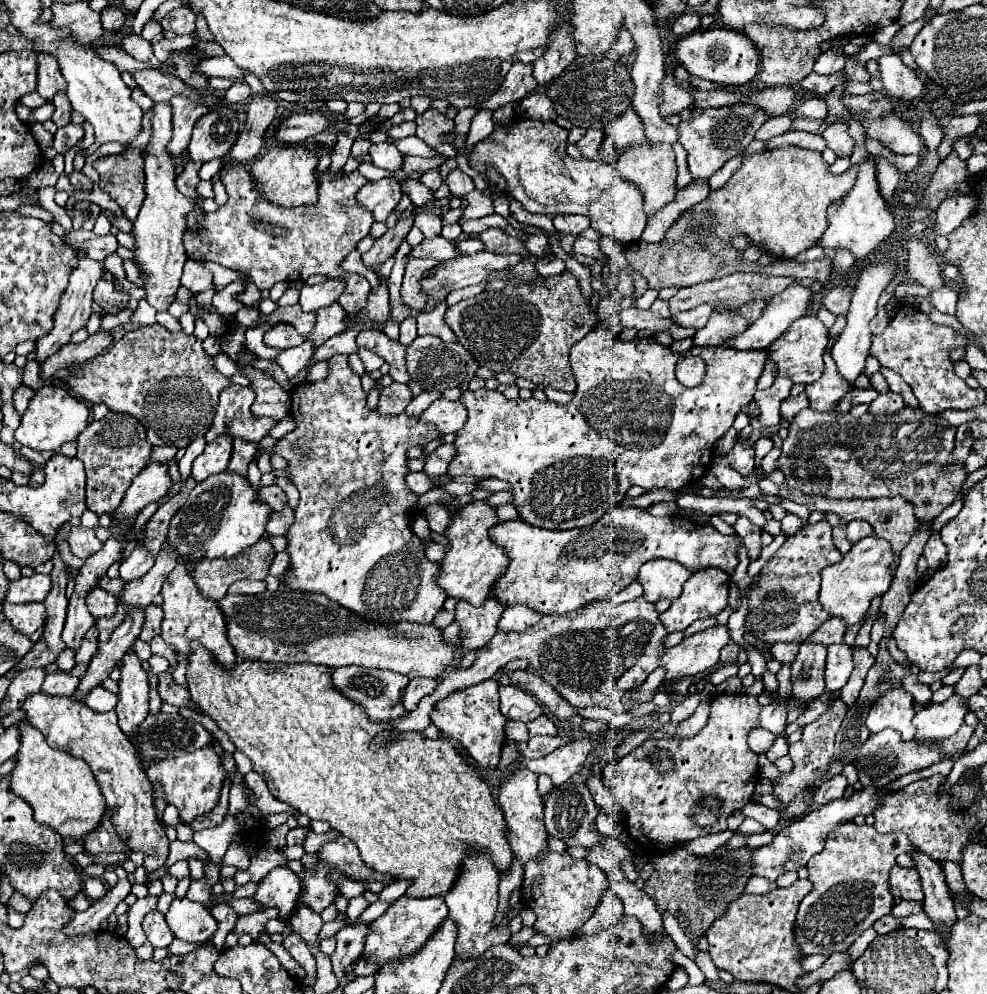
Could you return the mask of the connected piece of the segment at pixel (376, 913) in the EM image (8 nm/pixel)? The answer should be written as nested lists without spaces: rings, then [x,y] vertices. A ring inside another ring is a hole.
[[[377,900],[376,902],[370,904],[367,909],[365,909],[360,916],[358,916],[358,926],[362,926],[362,924],[368,924],[368,922],[372,922],[376,918],[380,917],[390,906],[391,902],[380,902]]]

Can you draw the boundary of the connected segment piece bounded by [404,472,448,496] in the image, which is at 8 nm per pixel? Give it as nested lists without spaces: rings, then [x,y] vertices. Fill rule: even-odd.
[[[408,472],[406,474],[406,478],[404,478],[404,484],[406,484],[406,488],[412,492],[412,494],[424,494],[424,492],[428,492],[434,484],[438,484],[438,486],[444,486],[448,482],[448,478],[446,476],[440,476],[440,478],[436,478],[436,480],[430,480],[424,472]]]

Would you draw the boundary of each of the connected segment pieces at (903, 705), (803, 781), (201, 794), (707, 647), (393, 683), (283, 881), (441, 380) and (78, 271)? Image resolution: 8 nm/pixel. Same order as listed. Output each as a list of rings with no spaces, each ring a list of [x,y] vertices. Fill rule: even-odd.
[[[902,688],[882,694],[868,712],[868,718],[866,718],[868,730],[874,734],[884,728],[892,728],[892,730],[898,730],[904,740],[912,740],[916,732],[912,726],[912,718],[914,718],[912,704],[914,704],[914,698],[906,694],[906,690]]]
[[[838,698],[832,704],[832,710],[828,710],[826,714],[822,714],[818,720],[810,722],[804,726],[802,730],[802,740],[796,744],[790,744],[790,758],[794,762],[794,768],[786,774],[780,774],[780,778],[772,784],[774,794],[782,800],[782,804],[792,802],[796,796],[804,794],[816,780],[824,780],[828,776],[830,764],[832,764],[832,756],[834,756],[834,736],[842,724],[846,716],[846,704]]]
[[[204,746],[194,754],[184,754],[182,758],[152,762],[146,770],[150,782],[160,782],[164,798],[180,810],[184,822],[192,822],[196,816],[210,812],[218,802],[218,792],[224,780],[224,768],[212,746]]]
[[[710,626],[698,634],[684,638],[678,646],[668,648],[660,660],[660,666],[666,668],[664,682],[676,682],[682,676],[694,676],[712,668],[720,658],[722,646],[726,646],[728,642],[728,626]],[[672,668],[674,676],[670,672]]]
[[[342,666],[332,670],[332,684],[338,692],[342,692],[348,700],[362,704],[370,720],[390,720],[404,714],[402,696],[408,686],[408,678],[404,674],[394,674],[392,670],[364,668],[364,666]]]
[[[276,866],[258,884],[254,898],[264,906],[276,906],[280,918],[288,920],[296,908],[296,896],[300,892],[300,880],[288,866]]]
[[[418,336],[410,346],[406,346],[406,366],[410,376],[418,372],[418,384],[424,390],[438,390],[438,392],[446,388],[456,388],[460,382],[470,382],[478,368],[476,360],[462,344],[458,342],[446,344],[436,336]]]
[[[80,256],[78,258],[78,266],[70,274],[70,284],[68,284],[68,288],[66,288],[66,292],[64,292],[64,296],[60,300],[58,310],[54,312],[54,328],[46,336],[38,338],[38,342],[36,342],[36,350],[38,350],[36,358],[38,358],[38,362],[44,362],[60,346],[68,344],[72,332],[86,328],[88,318],[92,314],[92,290],[94,290],[96,282],[102,278],[102,272],[104,272],[104,264],[102,262],[96,262],[90,256]]]

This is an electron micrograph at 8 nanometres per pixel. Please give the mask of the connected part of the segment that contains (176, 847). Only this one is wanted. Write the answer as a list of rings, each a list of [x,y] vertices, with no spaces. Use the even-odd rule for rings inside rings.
[[[174,840],[172,846],[170,846],[170,856],[168,856],[168,862],[166,862],[164,870],[166,870],[170,864],[174,864],[174,862],[178,862],[178,860],[186,860],[186,858],[190,858],[190,856],[196,856],[196,858],[200,858],[200,860],[206,860],[206,852],[204,852],[200,846],[196,846],[194,842]]]

